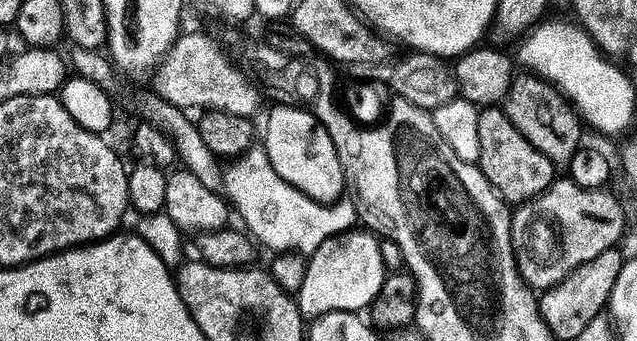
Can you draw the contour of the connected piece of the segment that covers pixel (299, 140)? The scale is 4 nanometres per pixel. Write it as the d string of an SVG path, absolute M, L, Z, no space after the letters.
M277 104L272 107L265 122L265 142L263 149L271 160L275 172L287 180L299 192L322 204L337 204L346 193L347 183L340 163L339 153L327 132L327 128L316 116L305 108Z

